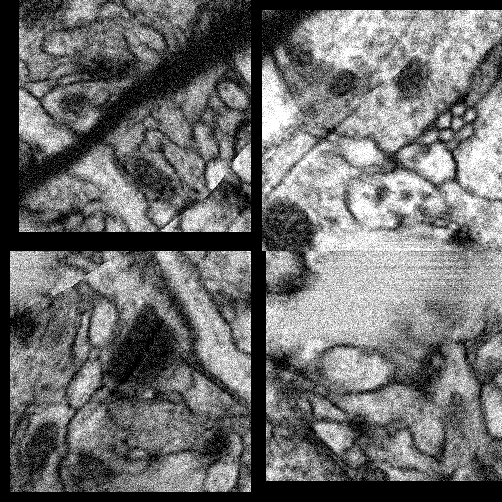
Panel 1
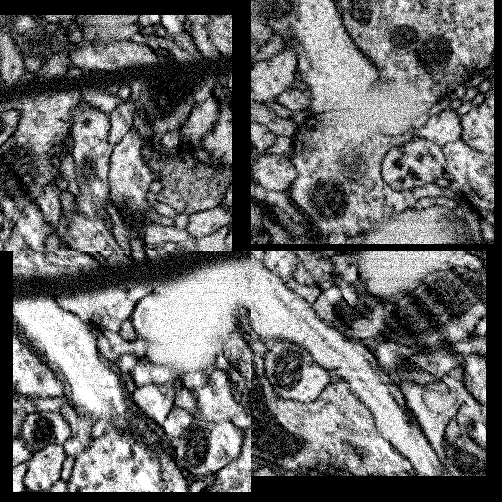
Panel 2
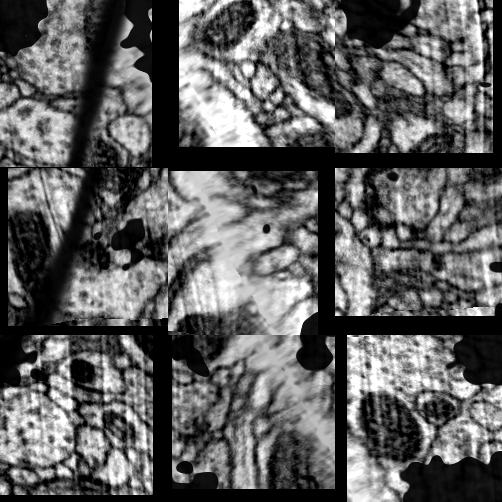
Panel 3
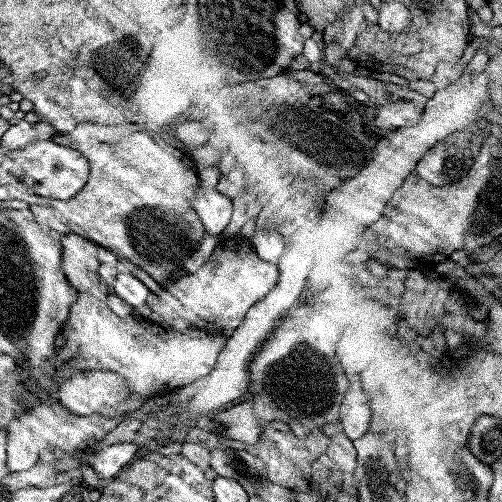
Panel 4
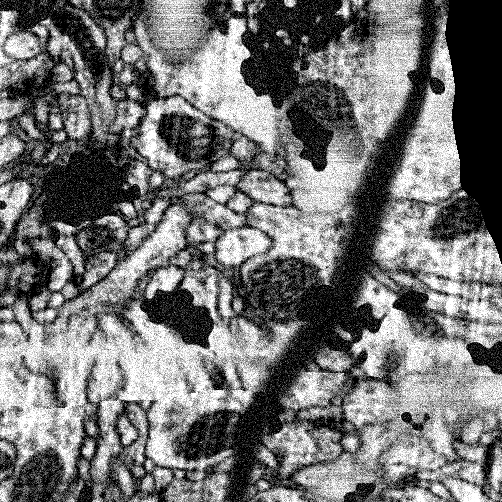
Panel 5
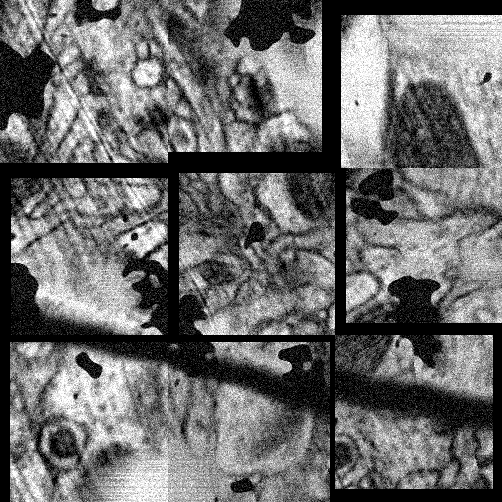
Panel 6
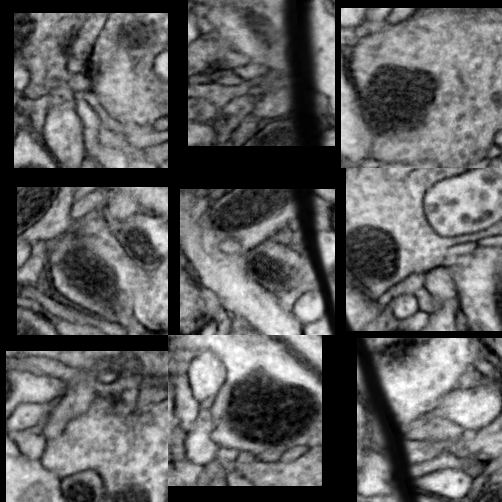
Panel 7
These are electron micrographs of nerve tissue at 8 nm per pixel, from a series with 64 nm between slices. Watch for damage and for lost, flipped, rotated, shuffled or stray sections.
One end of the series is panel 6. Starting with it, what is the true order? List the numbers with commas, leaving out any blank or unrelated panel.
6, 5, 3, 7, 4, 1, 2

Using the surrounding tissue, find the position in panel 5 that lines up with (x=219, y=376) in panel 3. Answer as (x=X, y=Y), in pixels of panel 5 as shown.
(x=164, y=472)

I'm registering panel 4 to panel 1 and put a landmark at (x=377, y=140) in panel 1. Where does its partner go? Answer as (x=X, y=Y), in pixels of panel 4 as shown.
(x=76, y=123)

